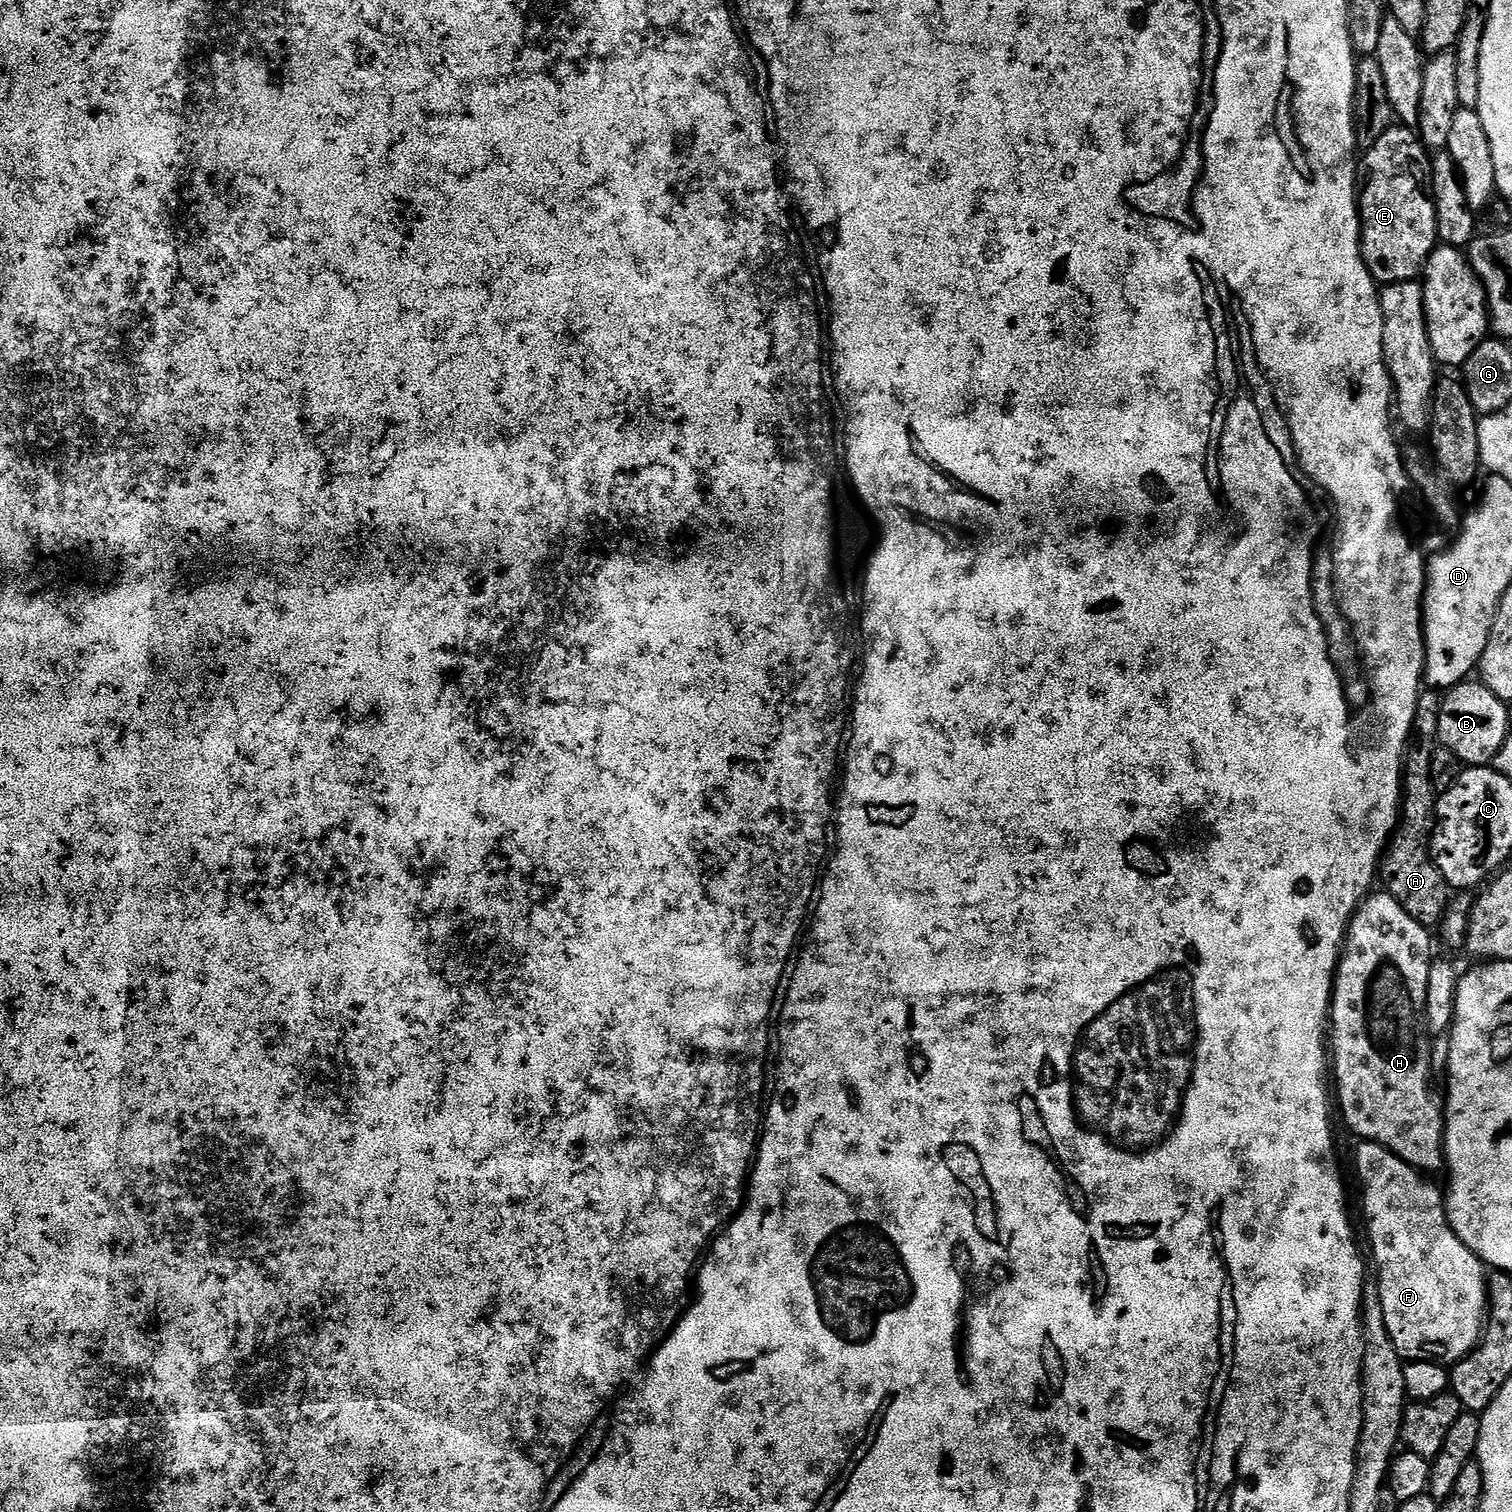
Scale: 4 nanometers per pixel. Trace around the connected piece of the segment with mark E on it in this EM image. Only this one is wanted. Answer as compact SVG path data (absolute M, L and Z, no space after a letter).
M1393 126L1363 153L1358 164L1358 207L1360 209L1360 249L1362 258L1377 285L1415 280L1423 273L1428 255L1437 247L1436 215L1432 201L1432 161L1429 149L1420 143L1411 128Z

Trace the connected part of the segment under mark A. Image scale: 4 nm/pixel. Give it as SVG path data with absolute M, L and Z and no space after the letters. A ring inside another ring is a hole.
M1432 700L1432 708L1426 710L1430 716L1422 716L1422 701L1414 710L1412 735L1406 749L1402 773L1402 811L1399 825L1380 857L1379 879L1383 891L1393 896L1419 924L1436 926L1448 913L1450 886L1432 859L1432 833L1436 830L1436 802L1438 793L1432 781L1432 755L1438 747L1438 722L1440 702ZM1384 880L1384 884L1383 884Z

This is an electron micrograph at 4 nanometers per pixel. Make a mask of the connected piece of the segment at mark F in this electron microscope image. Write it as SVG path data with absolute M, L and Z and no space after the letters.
M1360 1142L1356 1148L1356 1172L1360 1175L1360 1184L1364 1187L1364 1216L1368 1219L1368 1240L1372 1243L1372 1256L1380 1267L1380 1297L1382 1298L1382 1314L1386 1314L1386 1330L1390 1334L1390 1342L1394 1342L1394 1350L1398 1350L1401 1360L1426 1360L1435 1361L1439 1365L1451 1366L1463 1356L1471 1354L1473 1348L1480 1342L1480 1337L1486 1323L1488 1310L1488 1278L1484 1261L1478 1259L1468 1247L1454 1234L1454 1230L1448 1221L1448 1210L1446 1207L1446 1196L1431 1184L1431 1179L1425 1178L1417 1169L1411 1168L1402 1158L1398 1158L1388 1148L1375 1142Z

